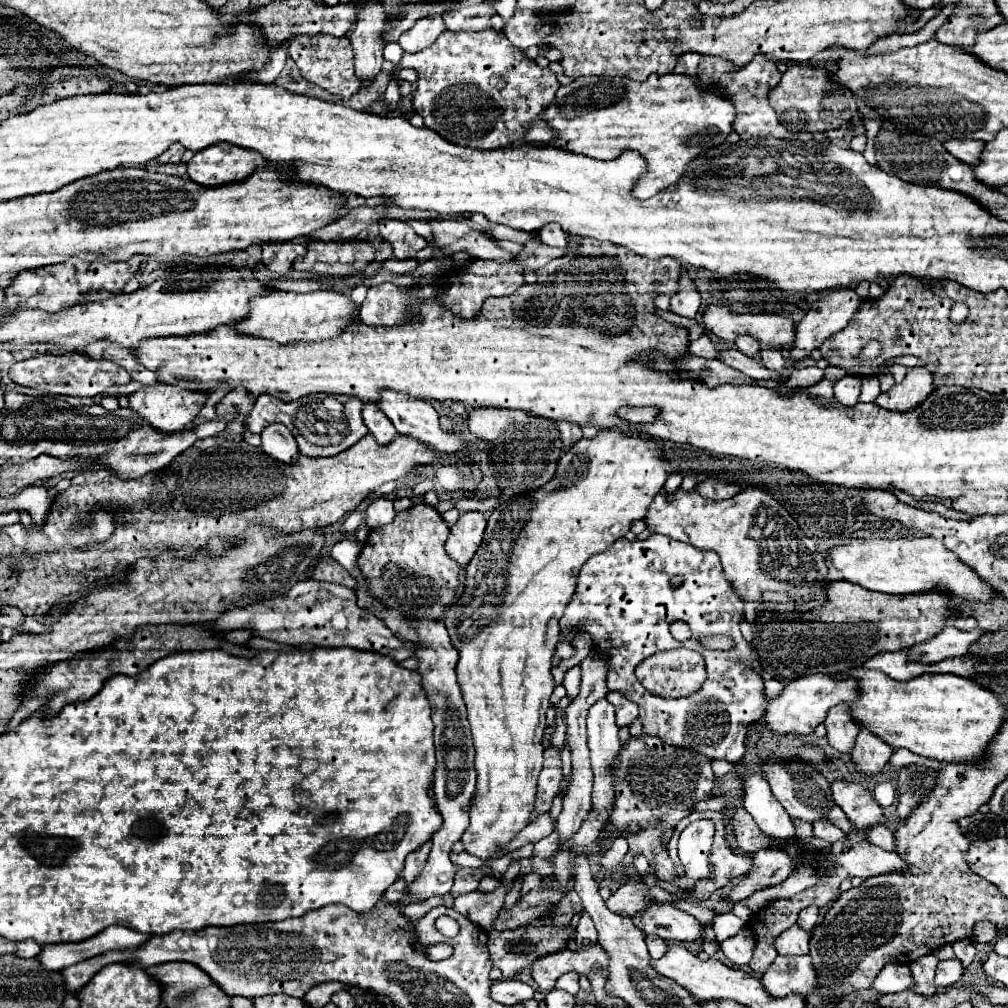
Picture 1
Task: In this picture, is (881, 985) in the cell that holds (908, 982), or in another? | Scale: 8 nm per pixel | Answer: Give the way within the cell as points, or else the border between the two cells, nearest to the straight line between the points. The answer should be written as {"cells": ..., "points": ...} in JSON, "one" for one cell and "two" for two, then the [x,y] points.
{"cells":"one","points":[[895,983]]}

